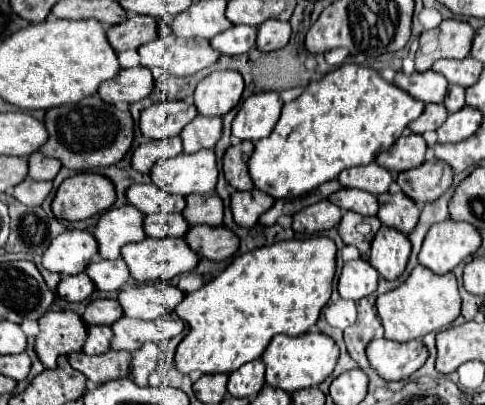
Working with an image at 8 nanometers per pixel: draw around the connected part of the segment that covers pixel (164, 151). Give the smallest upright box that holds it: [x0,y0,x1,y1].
[132,138,182,174]

